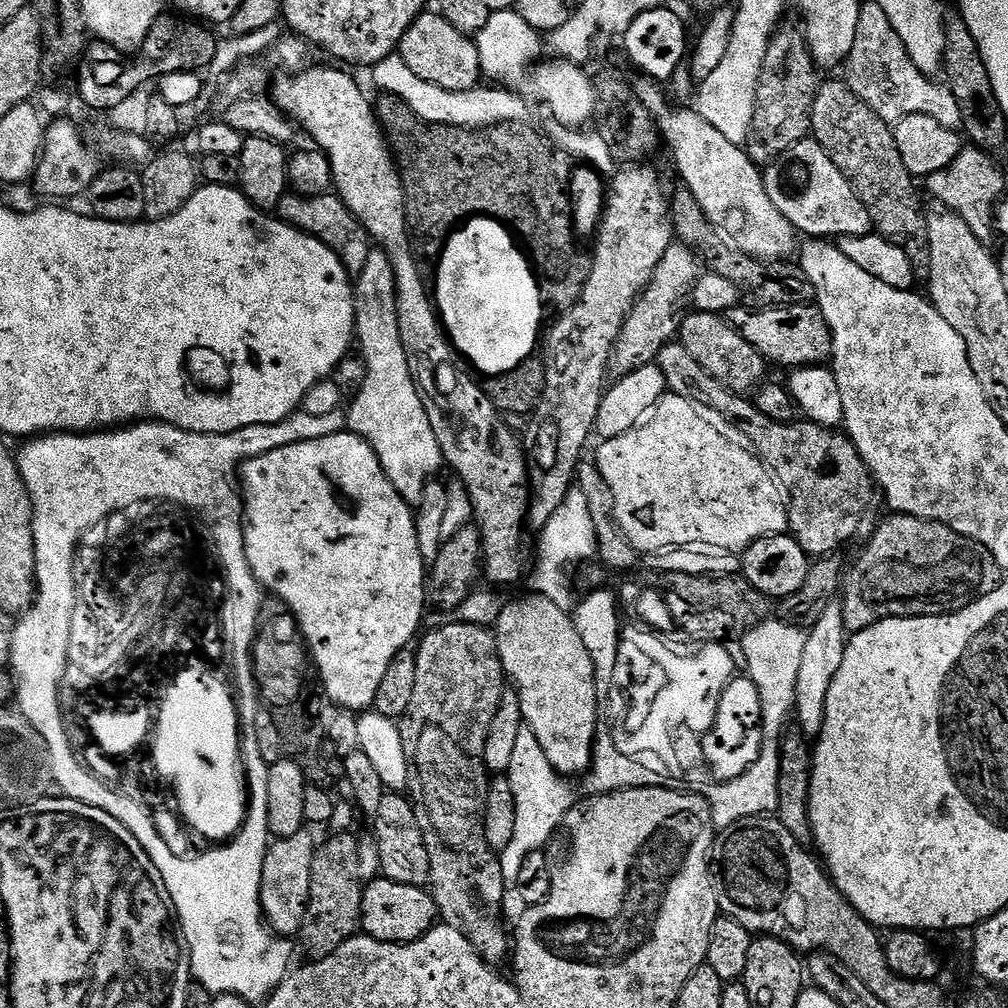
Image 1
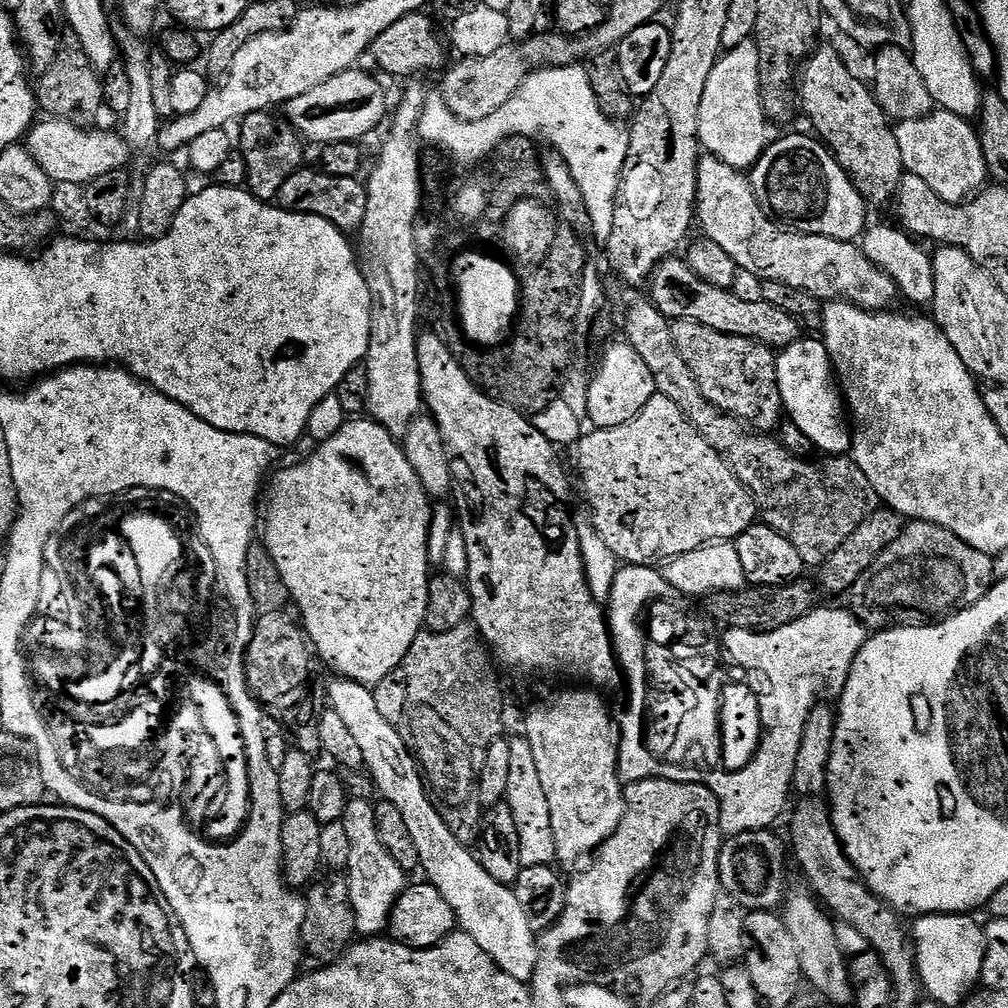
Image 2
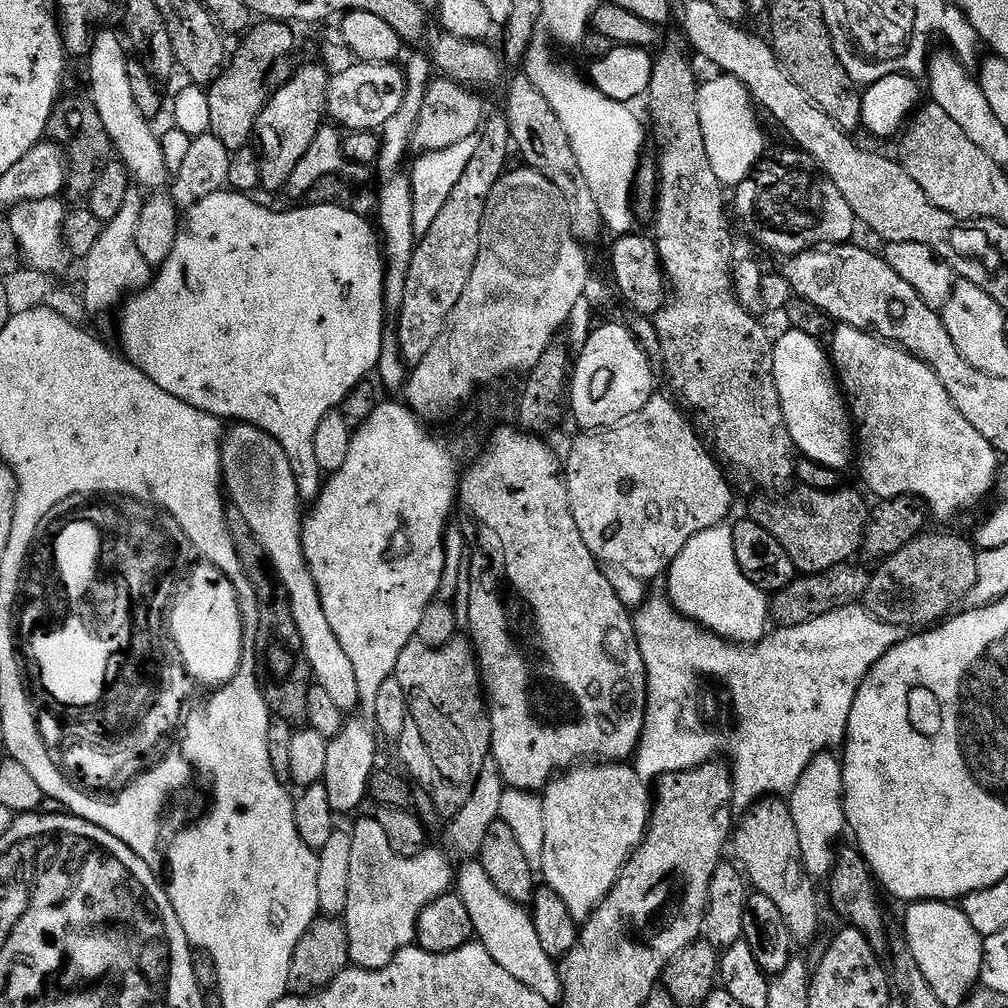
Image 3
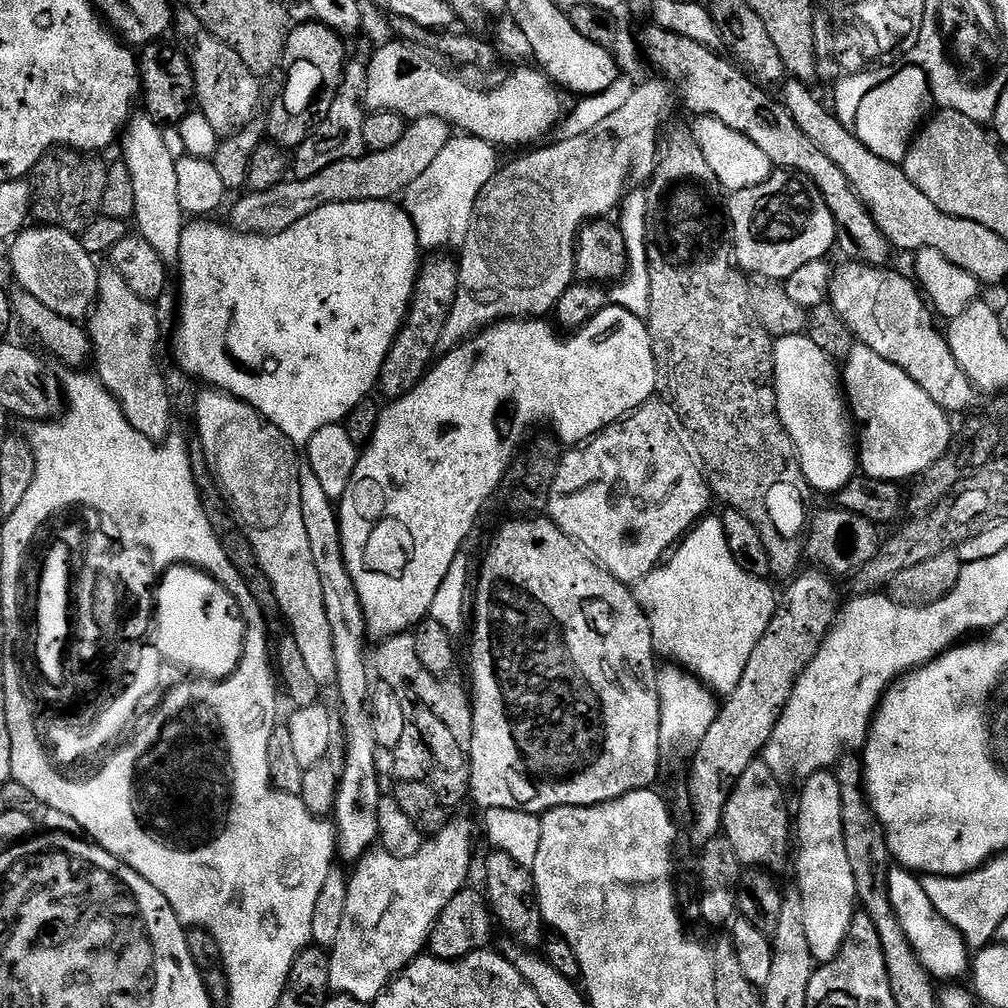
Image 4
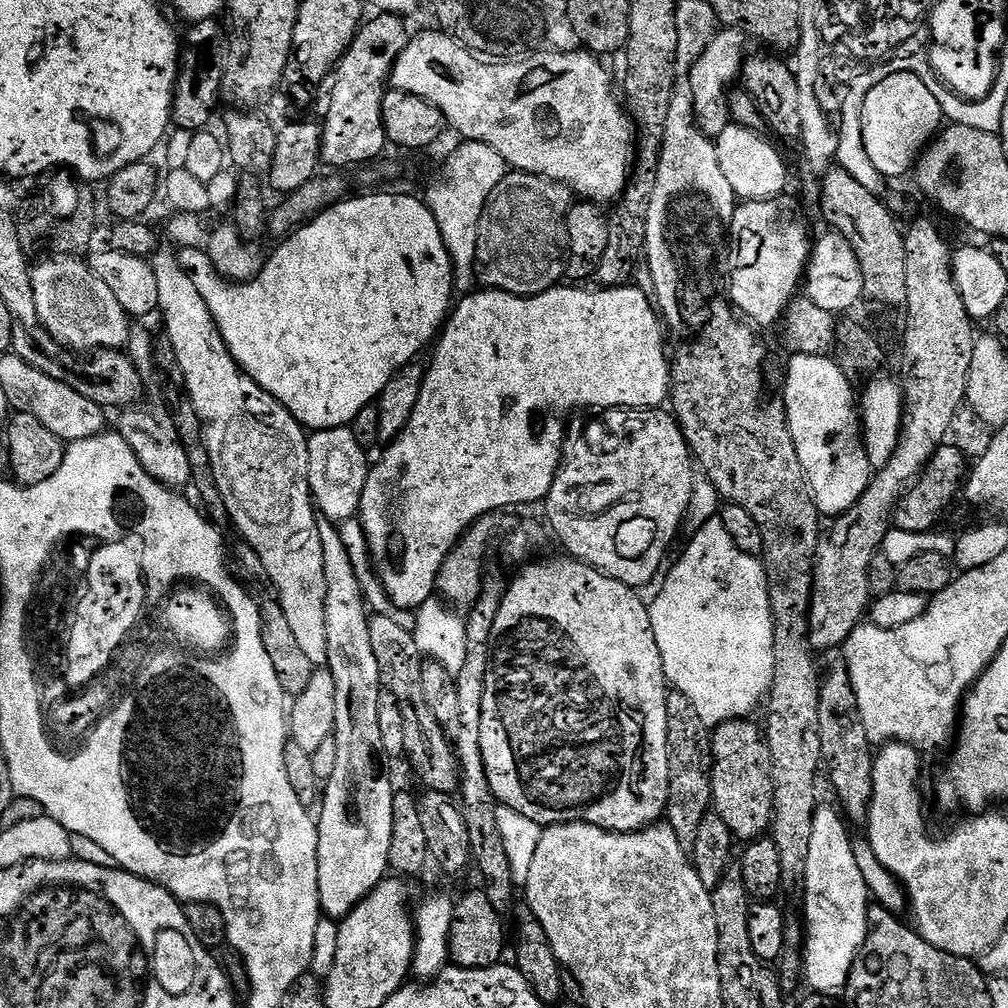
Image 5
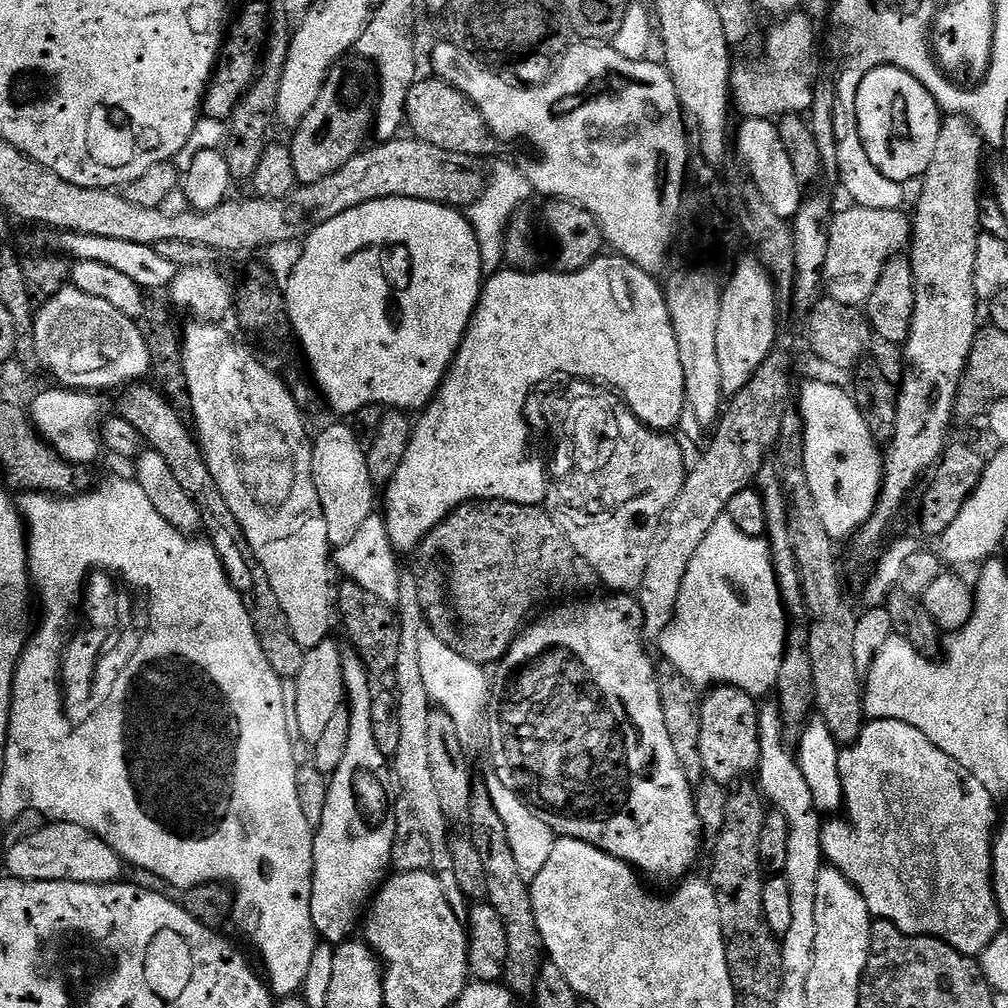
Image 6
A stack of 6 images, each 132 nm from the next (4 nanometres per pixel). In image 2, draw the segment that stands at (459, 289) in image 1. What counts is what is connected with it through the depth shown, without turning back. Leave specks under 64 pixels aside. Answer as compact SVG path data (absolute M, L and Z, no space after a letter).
M473 253L465 268L467 274L459 298L458 318L465 334L473 340L471 343L486 350L502 343L512 326L514 328L514 321L518 316L515 284L505 268L501 268L498 263L492 263L487 254Z

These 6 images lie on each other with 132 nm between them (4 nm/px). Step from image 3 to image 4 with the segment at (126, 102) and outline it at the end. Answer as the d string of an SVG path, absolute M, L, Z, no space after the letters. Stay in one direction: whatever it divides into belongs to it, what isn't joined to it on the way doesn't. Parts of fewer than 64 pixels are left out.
M133 115L122 133L122 162L130 170L130 178L134 181L134 224L140 227L137 228L138 234L146 238L154 250L158 250L158 258L162 258L164 264L172 266L180 259L186 217L182 202L178 202L177 157L172 156L172 148L164 132L165 129L148 115Z

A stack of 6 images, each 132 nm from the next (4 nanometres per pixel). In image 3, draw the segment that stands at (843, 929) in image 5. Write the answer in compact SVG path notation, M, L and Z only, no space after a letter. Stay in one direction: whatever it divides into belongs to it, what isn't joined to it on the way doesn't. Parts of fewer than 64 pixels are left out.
M828 750L815 756L810 766L806 766L806 774L798 778L798 786L787 801L788 809L794 814L794 826L798 826L798 842L802 846L804 868L813 878L824 878L831 873L832 866L836 863L836 839L846 832L844 766L837 757L835 760L832 756L835 755Z

